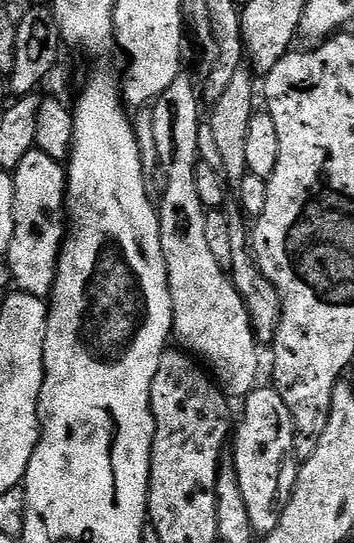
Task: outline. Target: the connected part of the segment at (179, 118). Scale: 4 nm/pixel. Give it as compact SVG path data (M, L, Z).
M178 75L176 81L172 81L172 85L168 85L168 89L164 89L162 96L152 104L154 151L158 154L158 163L162 166L163 173L166 174L162 204L159 202L156 210L160 221L160 241L164 249L168 285L172 293L173 334L191 356L197 357L209 368L218 386L231 400L242 401L260 383L260 344L254 337L250 315L234 288L233 278L219 265L216 257L212 257L212 252L208 250L208 241L204 237L206 211L200 201L200 193L196 193L194 180L194 168L199 162L200 91L188 75Z

